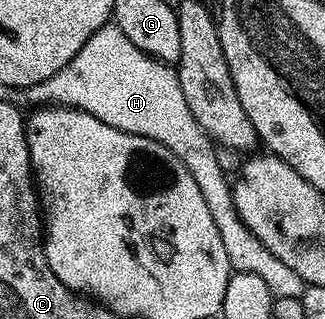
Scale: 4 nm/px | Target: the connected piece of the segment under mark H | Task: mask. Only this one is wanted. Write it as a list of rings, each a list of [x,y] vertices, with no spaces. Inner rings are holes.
[[[110,21],[102,29],[98,29],[98,33],[94,33],[94,37],[90,37],[90,41],[86,41],[86,45],[82,45],[78,53],[74,53],[71,61],[62,69],[58,69],[58,73],[54,73],[54,77],[33,87],[23,88],[22,95],[26,102],[36,103],[32,105],[77,107],[79,111],[98,117],[98,121],[106,121],[106,125],[114,129],[122,129],[138,137],[150,137],[166,145],[166,149],[170,149],[170,153],[174,153],[174,157],[178,157],[178,161],[182,161],[182,165],[190,169],[194,182],[198,184],[206,206],[210,209],[210,217],[214,217],[214,225],[218,225],[218,234],[222,237],[223,247],[226,248],[226,257],[230,257],[233,272],[254,273],[254,277],[262,277],[262,281],[266,281],[275,298],[300,298],[306,286],[304,279],[298,277],[298,273],[290,269],[290,265],[282,265],[282,261],[278,261],[278,257],[274,257],[274,253],[270,253],[270,249],[266,249],[266,245],[262,245],[262,241],[258,241],[258,237],[254,237],[250,229],[246,229],[242,217],[238,217],[230,175],[228,179],[219,157],[216,156],[217,144],[205,133],[202,125],[194,121],[194,113],[190,113],[189,107],[186,106],[186,97],[182,97],[182,85],[176,76],[175,66],[162,63],[138,49],[138,45],[134,45],[134,41],[130,41],[130,37],[126,37],[126,33],[122,33],[122,29],[118,29],[115,22]]]

